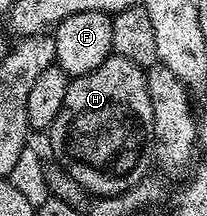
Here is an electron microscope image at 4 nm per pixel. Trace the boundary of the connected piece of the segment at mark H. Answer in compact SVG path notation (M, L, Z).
M111 54L101 61L93 73L76 75L68 82L65 105L49 128L51 151L54 162L87 190L88 196L116 195L133 189L142 179L148 178L147 166L153 163L153 105L149 101L147 76L144 68L137 66L129 57Z

